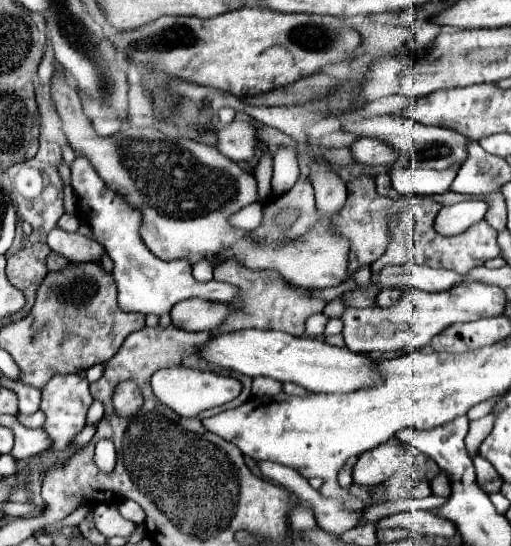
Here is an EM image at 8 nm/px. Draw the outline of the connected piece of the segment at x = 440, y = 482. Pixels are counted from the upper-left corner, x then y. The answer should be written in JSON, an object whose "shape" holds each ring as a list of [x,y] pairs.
{"shape":[[[440,473],[440,475],[430,483],[430,487],[432,487],[432,495],[436,495],[436,497],[448,497],[448,495],[450,495],[448,477],[446,477],[444,473]]]}

